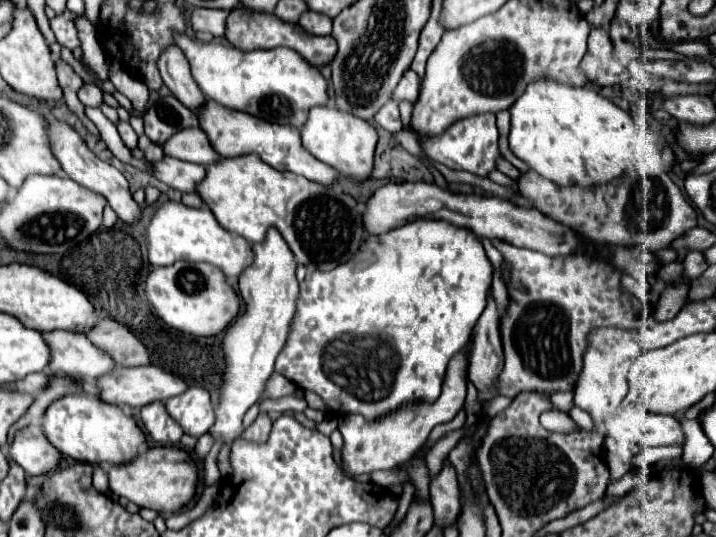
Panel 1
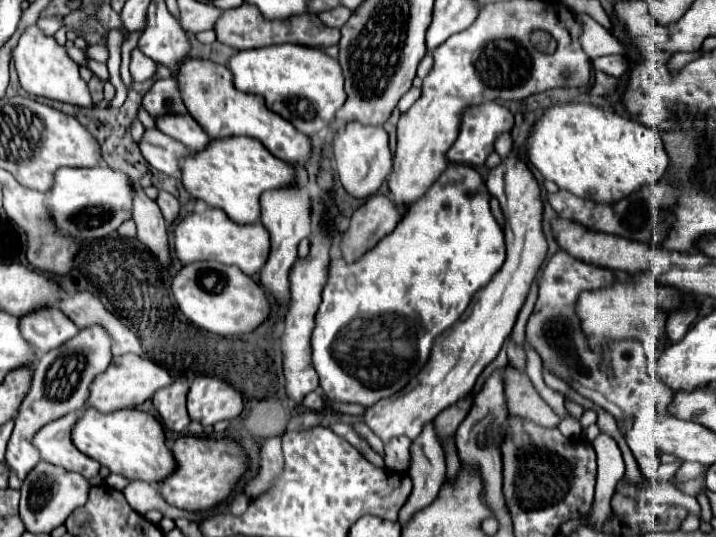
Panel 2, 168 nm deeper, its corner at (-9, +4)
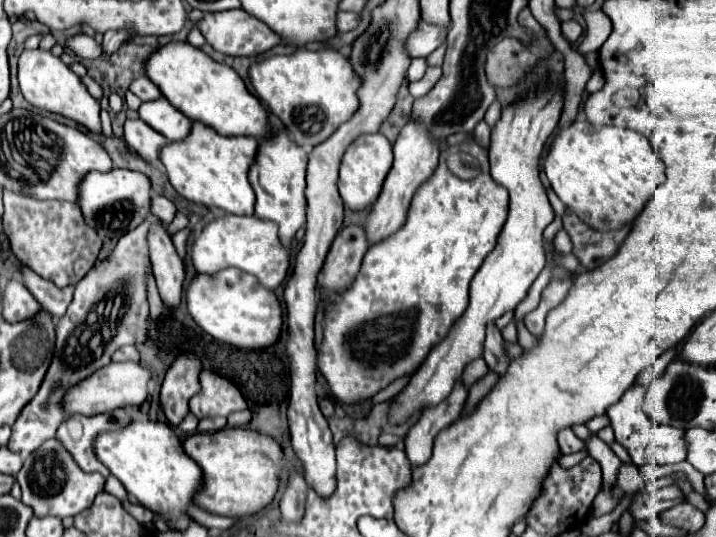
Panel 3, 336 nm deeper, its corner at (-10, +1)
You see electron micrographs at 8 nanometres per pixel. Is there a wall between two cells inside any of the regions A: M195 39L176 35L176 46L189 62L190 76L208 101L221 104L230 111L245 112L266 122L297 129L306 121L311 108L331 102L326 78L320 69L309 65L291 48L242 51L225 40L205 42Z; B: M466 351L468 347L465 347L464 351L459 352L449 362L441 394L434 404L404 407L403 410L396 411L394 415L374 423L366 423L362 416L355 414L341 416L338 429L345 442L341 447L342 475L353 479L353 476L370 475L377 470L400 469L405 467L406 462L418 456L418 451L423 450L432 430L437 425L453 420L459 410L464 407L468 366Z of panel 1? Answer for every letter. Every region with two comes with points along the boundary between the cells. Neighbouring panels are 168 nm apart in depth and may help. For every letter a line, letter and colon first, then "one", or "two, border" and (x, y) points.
A: one
B: one

